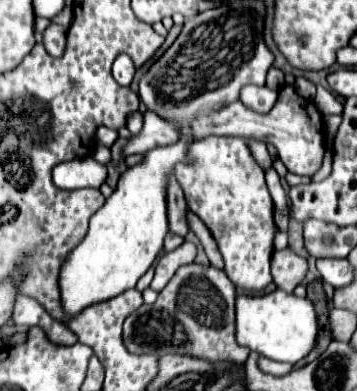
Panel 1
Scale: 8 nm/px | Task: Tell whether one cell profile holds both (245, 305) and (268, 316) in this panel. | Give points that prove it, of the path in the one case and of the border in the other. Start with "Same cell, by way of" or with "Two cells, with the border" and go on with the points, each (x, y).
Same cell, by way of (256, 316)

